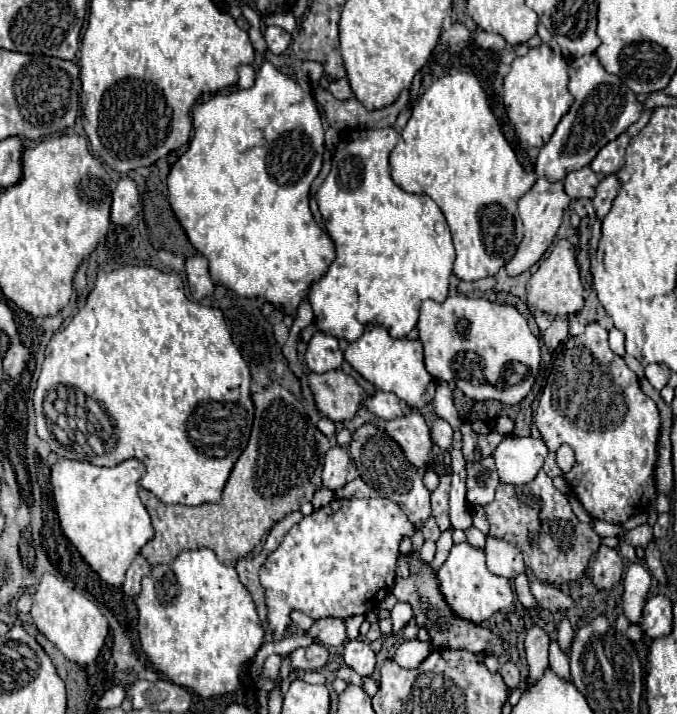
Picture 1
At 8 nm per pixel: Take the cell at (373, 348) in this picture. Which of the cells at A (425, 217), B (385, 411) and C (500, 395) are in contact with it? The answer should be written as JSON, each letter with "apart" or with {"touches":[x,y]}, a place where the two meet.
{"A":{"touches":[382,327]},"B":{"touches":[396,395]},"C":{"touches":[424,362]}}

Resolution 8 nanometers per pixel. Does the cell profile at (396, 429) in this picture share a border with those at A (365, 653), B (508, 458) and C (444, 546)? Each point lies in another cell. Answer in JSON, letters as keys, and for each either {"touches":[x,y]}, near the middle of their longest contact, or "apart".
{"A":"apart","B":"apart","C":"apart"}

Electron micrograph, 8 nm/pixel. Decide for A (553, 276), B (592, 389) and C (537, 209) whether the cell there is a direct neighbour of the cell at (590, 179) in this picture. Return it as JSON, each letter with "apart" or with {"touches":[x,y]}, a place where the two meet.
{"A":"apart","B":"apart","C":{"touches":[565,191]}}

